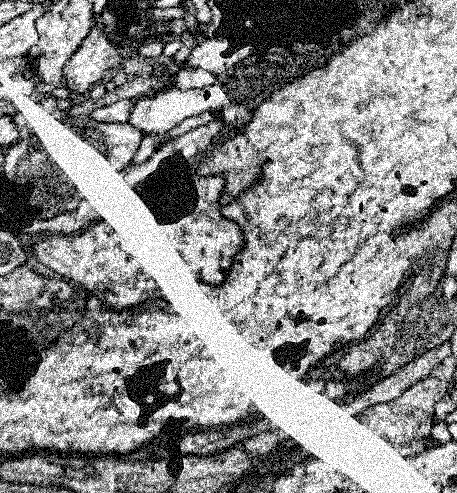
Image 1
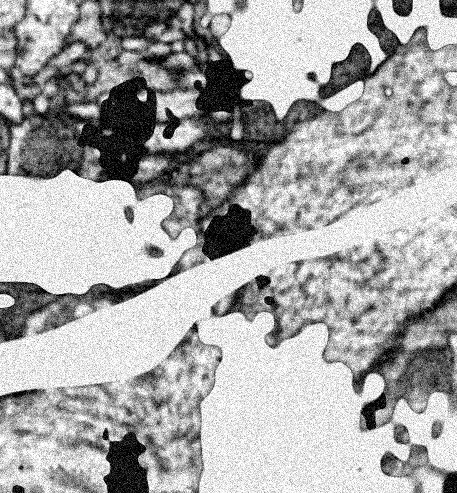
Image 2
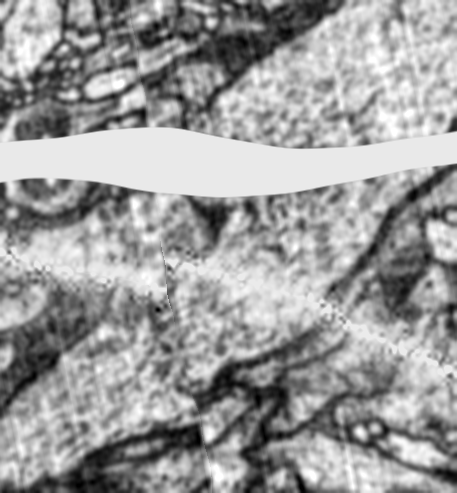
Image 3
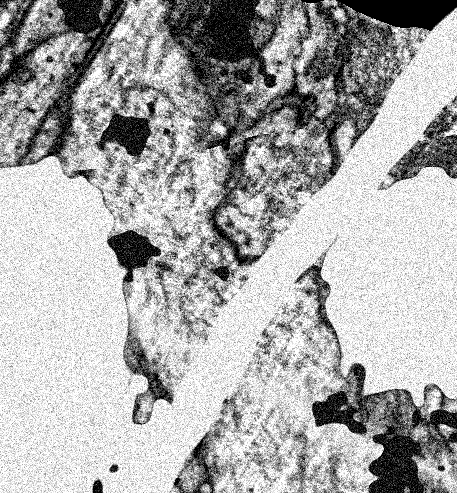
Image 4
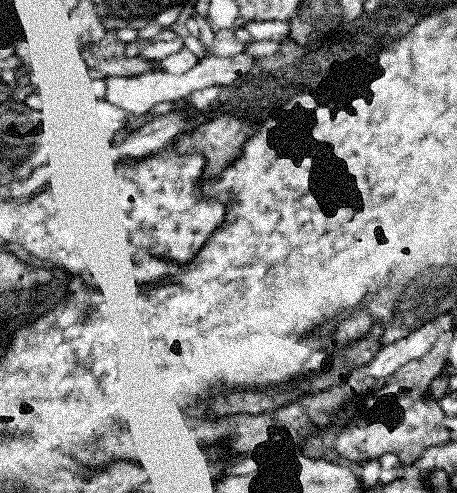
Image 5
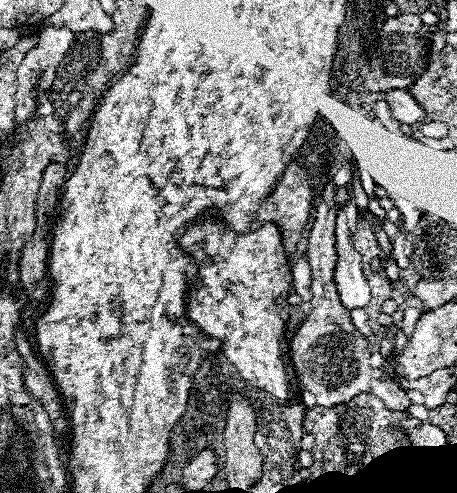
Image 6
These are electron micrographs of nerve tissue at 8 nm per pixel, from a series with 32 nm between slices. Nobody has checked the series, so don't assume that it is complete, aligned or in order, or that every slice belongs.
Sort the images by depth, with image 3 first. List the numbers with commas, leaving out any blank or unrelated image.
3, 6, 2, 5, 1, 4

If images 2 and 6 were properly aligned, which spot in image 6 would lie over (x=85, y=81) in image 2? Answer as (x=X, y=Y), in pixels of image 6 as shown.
(x=384, y=312)

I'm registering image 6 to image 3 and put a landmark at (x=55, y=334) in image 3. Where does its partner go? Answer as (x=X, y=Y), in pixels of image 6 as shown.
(x=205, y=412)

